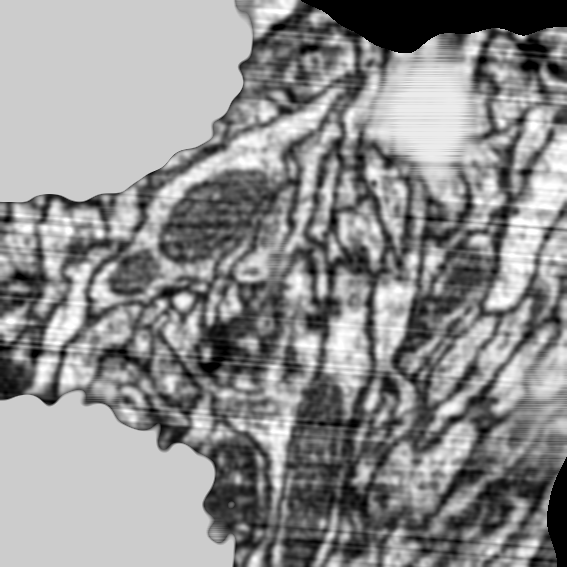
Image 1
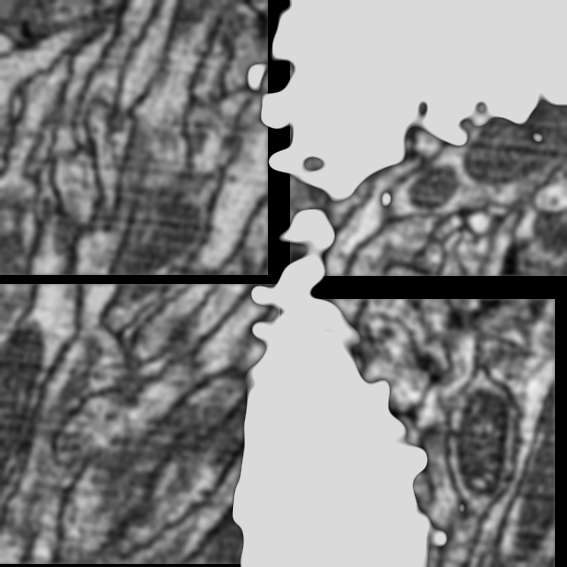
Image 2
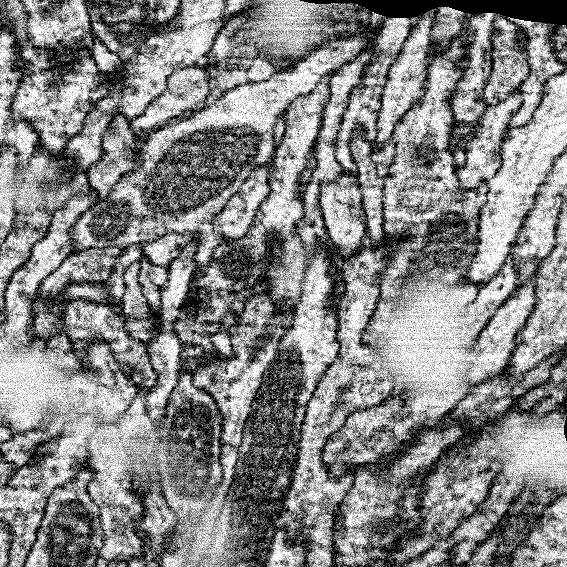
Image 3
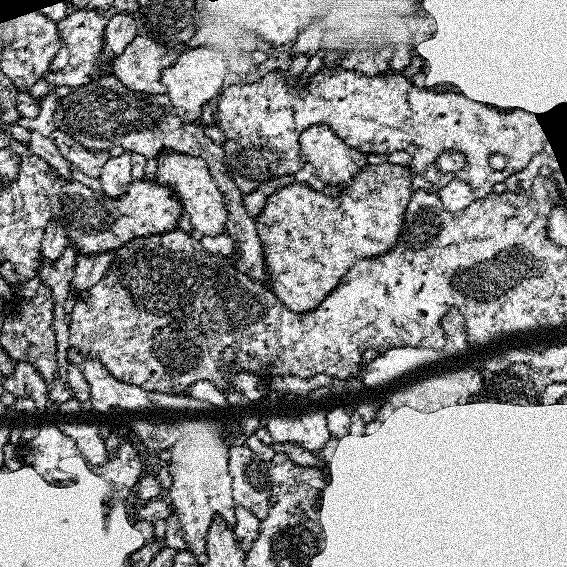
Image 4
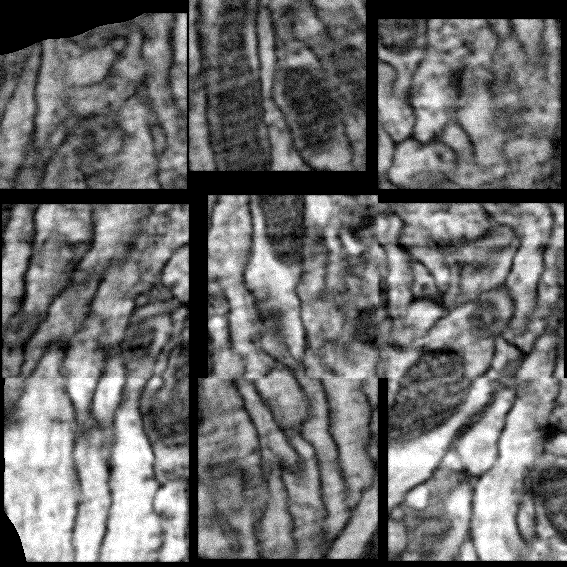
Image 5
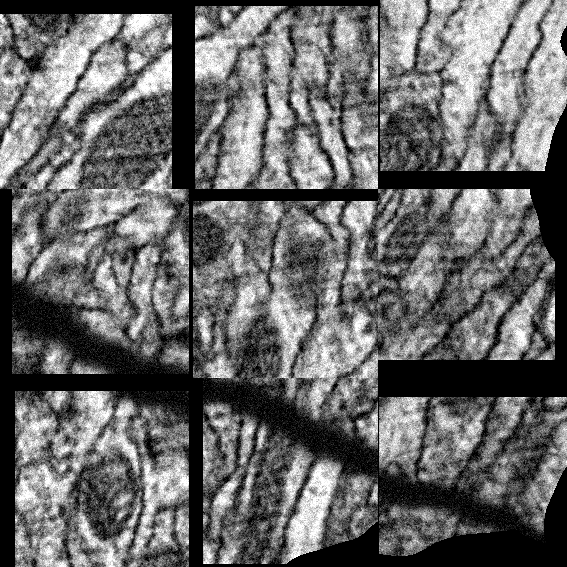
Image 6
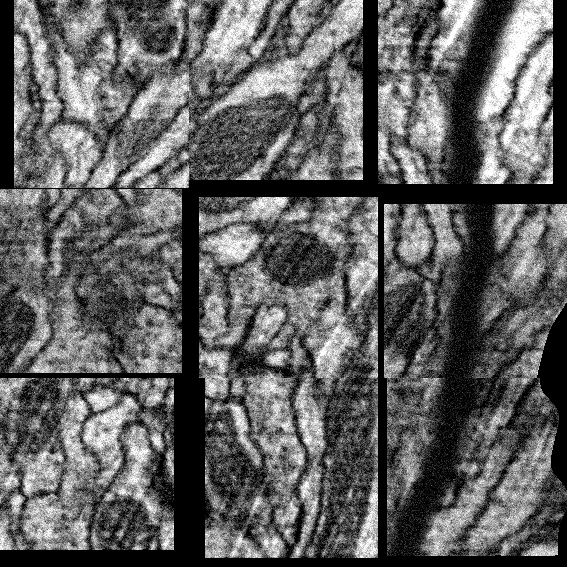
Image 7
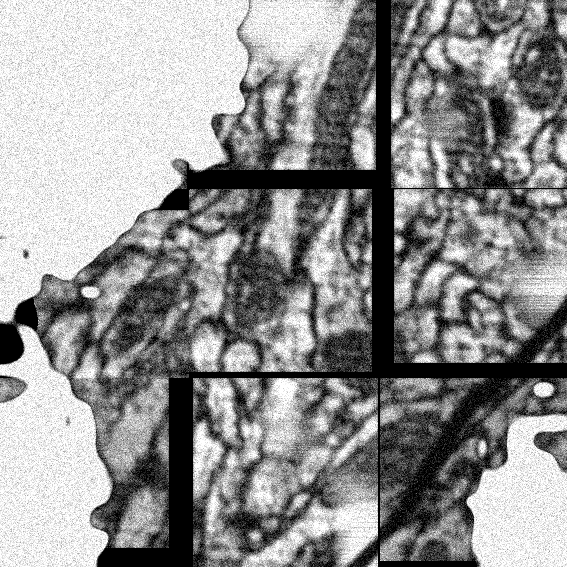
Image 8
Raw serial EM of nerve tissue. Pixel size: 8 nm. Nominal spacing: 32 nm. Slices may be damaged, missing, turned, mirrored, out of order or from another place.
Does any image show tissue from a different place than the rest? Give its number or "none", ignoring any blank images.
4

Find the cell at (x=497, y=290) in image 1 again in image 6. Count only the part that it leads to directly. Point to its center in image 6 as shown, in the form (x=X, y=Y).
(x=475, y=33)

